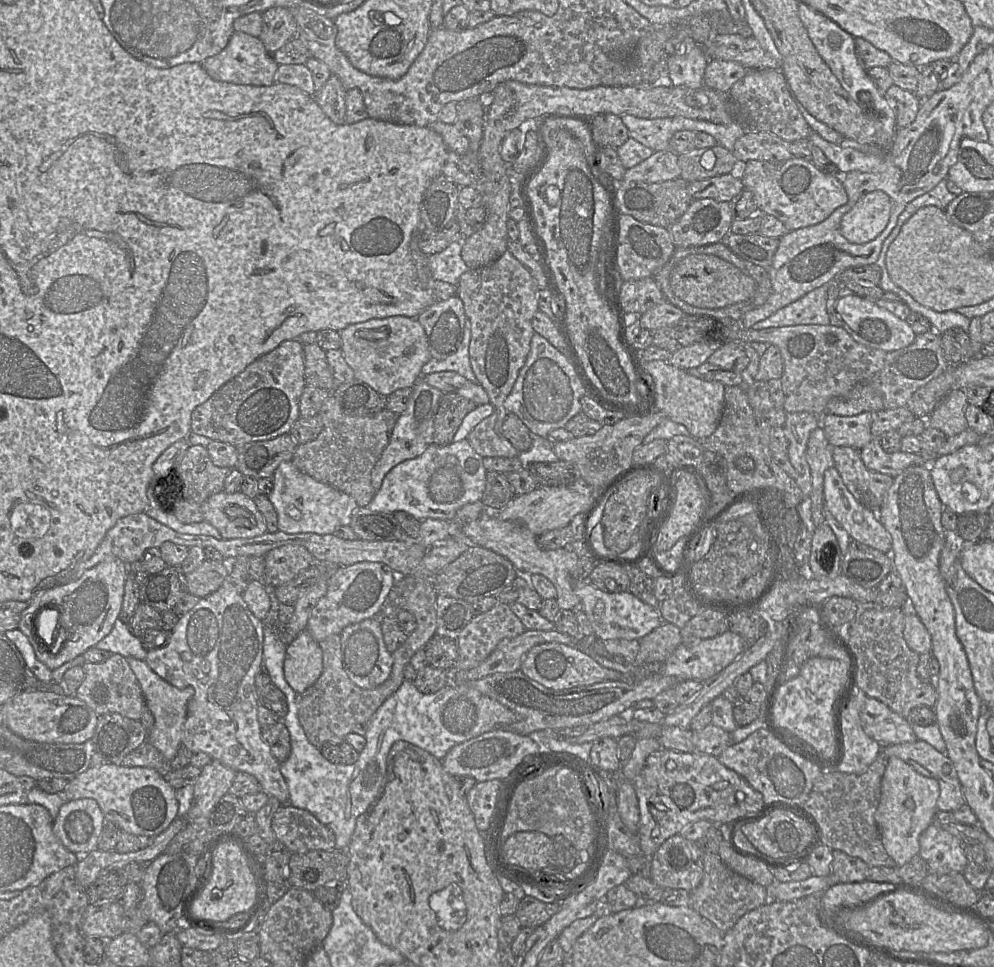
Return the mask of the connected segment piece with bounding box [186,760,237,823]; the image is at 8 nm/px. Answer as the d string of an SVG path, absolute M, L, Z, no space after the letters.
M213 760L202 768L194 786L192 805L186 815L186 821L208 821L209 816L227 793L235 779L236 773L219 761Z

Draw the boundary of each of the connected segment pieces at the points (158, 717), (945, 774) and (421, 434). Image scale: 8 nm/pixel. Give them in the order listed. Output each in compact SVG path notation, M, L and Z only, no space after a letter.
M126 658L135 674L145 700L145 705L152 713L155 723L148 732L147 742L157 748L167 761L171 761L182 744L182 730L187 716L187 705L194 695L194 689L178 689L159 677L144 660Z
M923 740L889 745L882 748L888 758L897 757L915 769L919 774L937 780L940 795L938 811L951 812L965 804L957 771L948 756L938 752Z
M419 379L412 387L413 393L406 410L398 416L388 445L371 472L371 484L376 491L380 489L385 475L397 464L421 455L432 443L434 416L443 392Z

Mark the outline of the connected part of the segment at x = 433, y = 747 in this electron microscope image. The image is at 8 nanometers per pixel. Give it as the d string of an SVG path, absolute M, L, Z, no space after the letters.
M269 589L270 609L261 621L263 622L263 668L268 672L271 682L285 694L288 703L288 713L283 720L279 721L283 721L290 733L291 754L286 761L280 764L280 771L288 785L290 805L309 811L321 823L329 827L336 837L336 849L348 851L357 818L367 811L384 787L387 775L387 756L395 742L399 740L409 742L429 752L437 759L443 760L453 747L495 728L508 727L515 722L515 714L512 710L468 685L448 684L438 692L423 694L413 682L404 680L398 690L373 715L365 734L366 745L360 752L358 760L350 765L331 763L316 746L309 742L298 718L297 693L284 677L283 666L287 645L280 639L280 626L282 626L278 618L280 603L274 595L274 589Z

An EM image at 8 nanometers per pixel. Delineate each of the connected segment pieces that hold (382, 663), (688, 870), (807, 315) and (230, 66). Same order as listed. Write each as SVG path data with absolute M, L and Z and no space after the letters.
M378 616L346 626L340 633L342 666L350 680L362 689L374 689L390 676L393 655L384 643Z
M680 834L668 838L652 857L651 879L661 888L694 890L703 878L703 851Z
M826 283L805 294L800 299L779 309L765 320L753 325L754 330L779 328L796 325L830 325L827 313L827 293L830 283Z
M234 31L227 46L217 55L205 59L201 63L206 73L216 81L238 85L271 86L275 83L275 75L279 64L264 47L259 37Z

